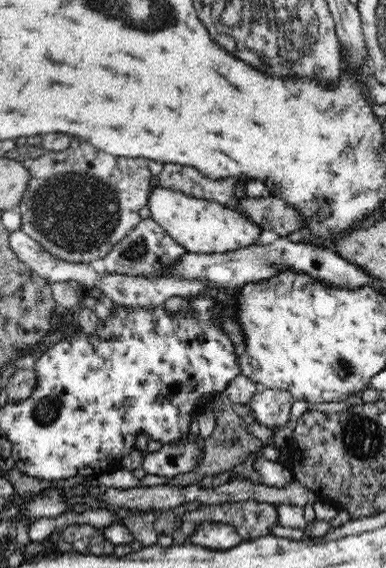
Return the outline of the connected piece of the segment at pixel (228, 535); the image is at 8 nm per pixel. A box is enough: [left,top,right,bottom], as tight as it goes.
[189,521,243,551]

